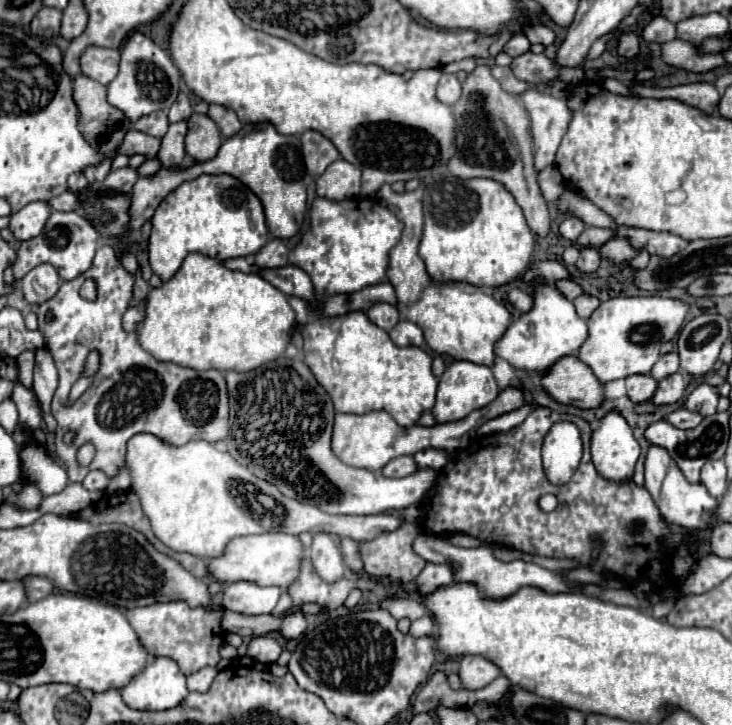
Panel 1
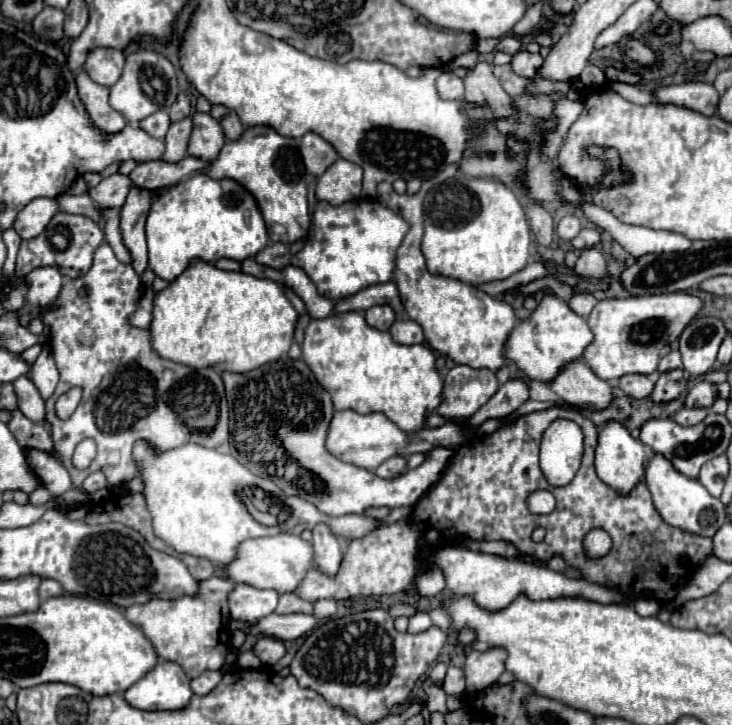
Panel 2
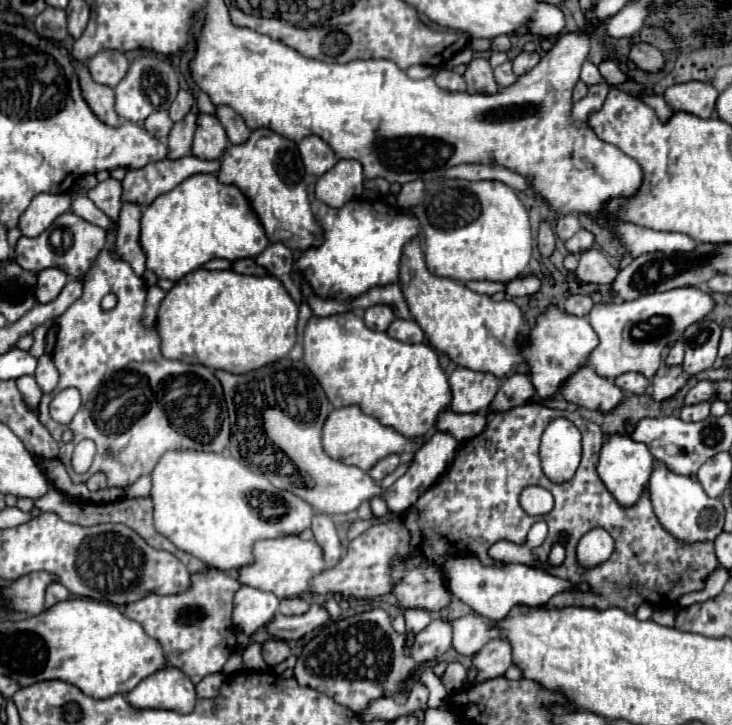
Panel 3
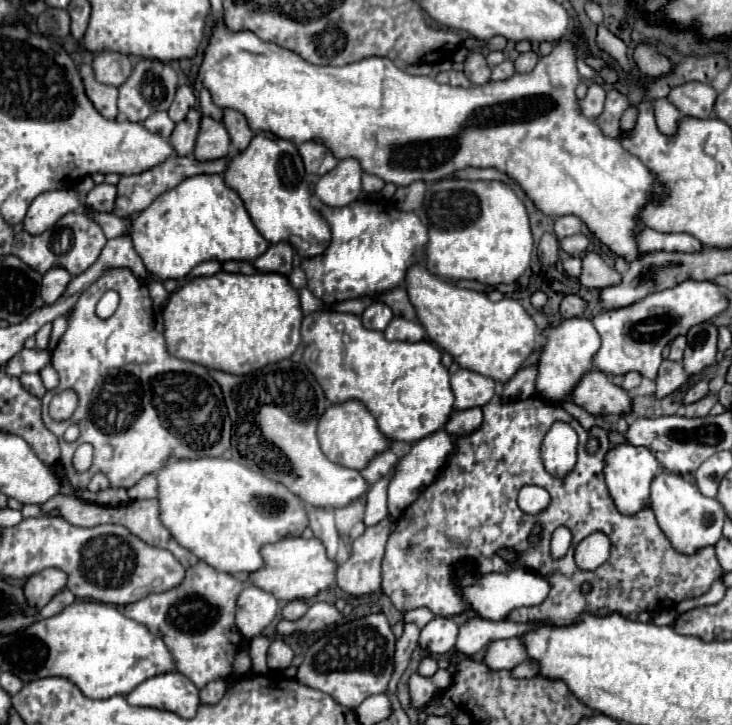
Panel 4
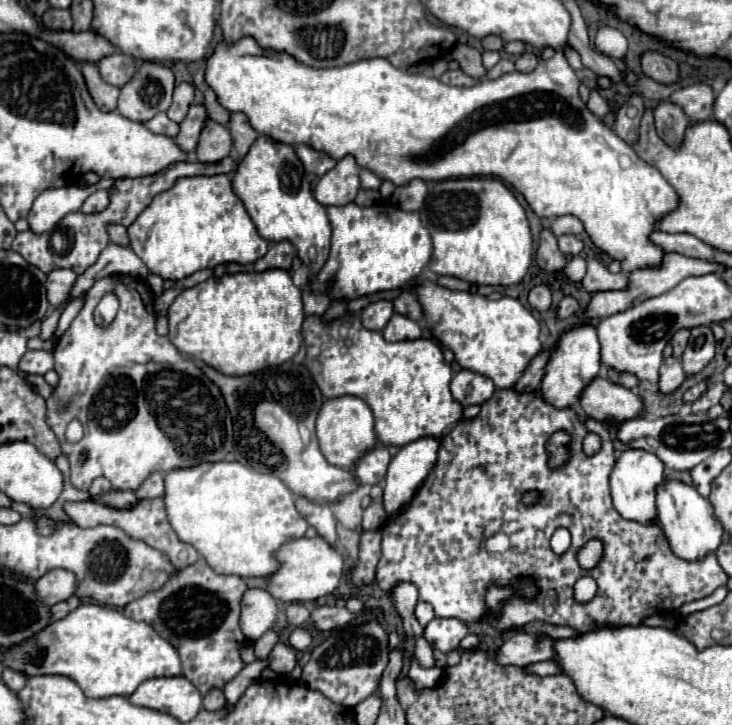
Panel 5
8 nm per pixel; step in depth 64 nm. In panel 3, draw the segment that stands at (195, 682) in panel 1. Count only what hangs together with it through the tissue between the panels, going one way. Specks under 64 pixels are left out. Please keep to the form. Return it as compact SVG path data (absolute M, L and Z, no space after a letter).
M210 674L206 678L202 678L202 682L196 684L196 694L198 698L214 698L218 694L218 688L224 682L224 674Z

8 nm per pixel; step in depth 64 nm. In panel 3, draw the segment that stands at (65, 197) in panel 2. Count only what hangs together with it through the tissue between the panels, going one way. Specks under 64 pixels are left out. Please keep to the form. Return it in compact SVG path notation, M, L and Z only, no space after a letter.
M86 194L74 196L74 202L72 202L70 210L72 210L76 216L80 216L80 218L84 218L84 220L96 224L96 226L102 226L104 230L114 228L114 224L110 222L110 218L108 218L102 210L98 210L98 208L94 206L94 202L92 202Z

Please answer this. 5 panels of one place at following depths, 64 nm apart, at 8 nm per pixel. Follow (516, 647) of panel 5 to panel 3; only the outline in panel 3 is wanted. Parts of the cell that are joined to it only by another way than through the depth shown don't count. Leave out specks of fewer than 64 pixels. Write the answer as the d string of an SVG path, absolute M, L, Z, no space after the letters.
M490 640L472 658L472 668L476 670L476 682L502 676L512 666L512 648L504 640Z

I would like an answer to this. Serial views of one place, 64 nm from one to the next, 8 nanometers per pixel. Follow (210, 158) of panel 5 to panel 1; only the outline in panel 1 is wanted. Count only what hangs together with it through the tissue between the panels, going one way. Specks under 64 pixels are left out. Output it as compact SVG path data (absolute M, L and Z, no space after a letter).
M192 114L188 120L188 134L186 134L186 154L198 162L206 162L216 156L222 136L214 120L204 114Z

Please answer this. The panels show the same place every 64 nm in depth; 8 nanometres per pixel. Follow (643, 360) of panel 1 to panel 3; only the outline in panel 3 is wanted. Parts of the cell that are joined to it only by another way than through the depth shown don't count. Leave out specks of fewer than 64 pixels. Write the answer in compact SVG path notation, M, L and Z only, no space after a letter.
M674 288L668 292L654 292L636 300L602 302L592 308L588 322L598 334L598 346L590 352L588 364L604 378L618 378L626 372L640 372L652 378L662 362L662 348L682 338L684 330L702 320L714 308L708 292L698 288Z

